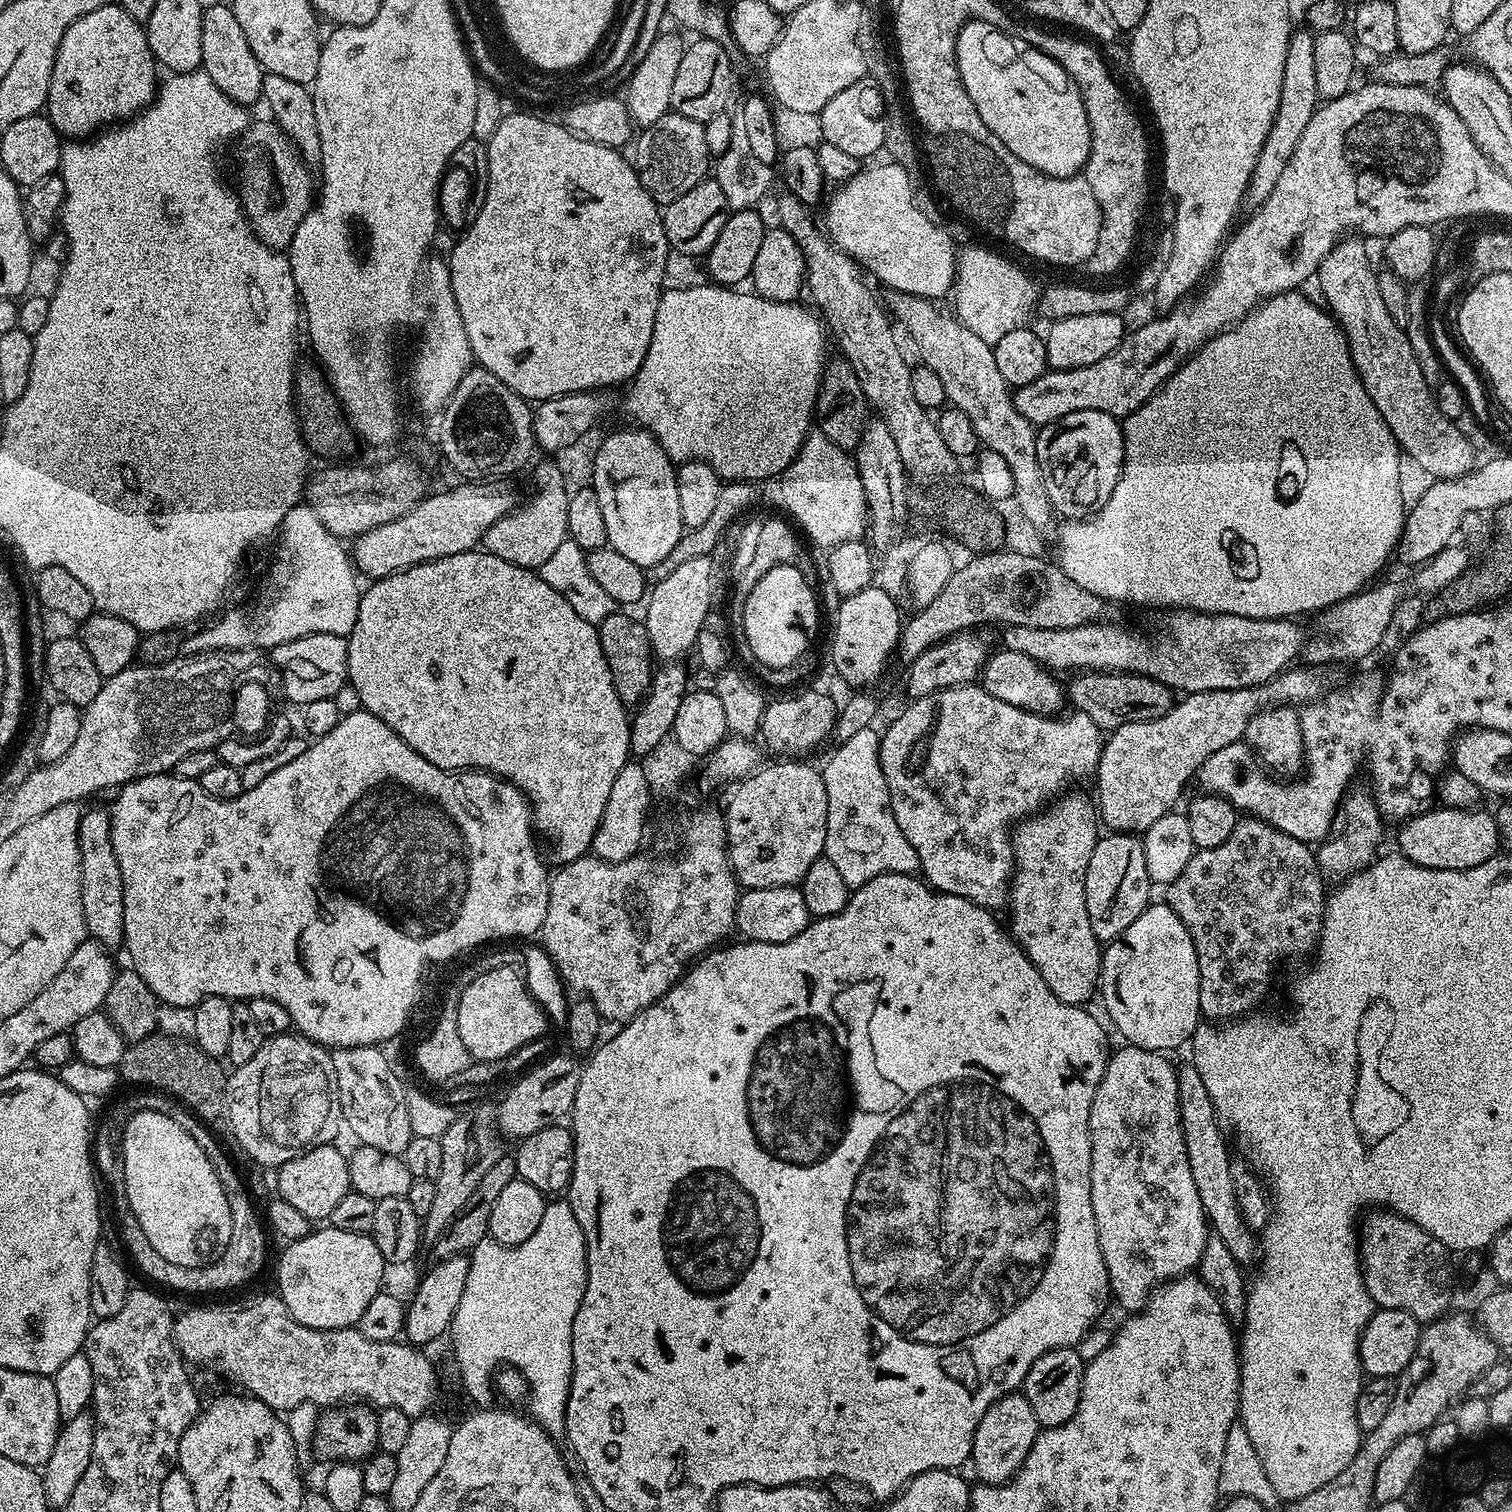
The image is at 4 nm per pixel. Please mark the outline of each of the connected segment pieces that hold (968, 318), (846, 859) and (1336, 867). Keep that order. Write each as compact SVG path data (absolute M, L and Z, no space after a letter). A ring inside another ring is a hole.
M980 246L962 248L957 257L956 282L952 291L957 319L983 341L993 345L1010 330L1025 327L1037 307L1040 292L1031 278L1008 259Z
M875 727L858 730L847 742L836 744L828 765L822 768L828 803L824 855L842 873L849 890L882 874L912 874L920 867L914 846L906 842L906 834L894 818L890 789L880 765L881 733L876 731Z
M1351 791L1344 798L1338 827L1315 849L1320 872L1329 881L1343 882L1355 872L1364 871L1371 866L1373 860L1377 859L1381 851L1379 848L1384 840L1385 821L1380 815L1375 799L1367 791L1364 792L1352 793Z

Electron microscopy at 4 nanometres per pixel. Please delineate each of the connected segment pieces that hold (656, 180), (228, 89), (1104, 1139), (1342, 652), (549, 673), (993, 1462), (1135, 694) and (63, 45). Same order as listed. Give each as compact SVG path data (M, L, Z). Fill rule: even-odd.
M669 110L665 116L658 118L658 122L654 122L649 128L643 129L635 137L635 144L634 167L638 178L650 194L650 198L654 198L656 203L661 206L666 206L670 202L682 198L682 194L686 194L686 190L690 190L690 186L698 186L698 182L709 175L710 153L706 146L704 125L699 124L694 118L686 118L682 114Z
M208 4L202 18L202 71L234 102L252 106L255 100L261 99L265 71L260 67L258 58L254 58L254 50L250 50L250 42L246 42L246 34L242 34L242 26L238 18L234 18L234 10L227 4Z
M1120 1046L1120 1048L1111 1053L1108 1057L1108 1065L1102 1074L1102 1082L1098 1082L1098 1090L1094 1094L1094 1102L1090 1106L1090 1118L1088 1119L1088 1129L1090 1130L1090 1146L1092 1153L1090 1154L1090 1202L1094 1206L1094 1226L1098 1230L1098 1246L1102 1250L1102 1262L1106 1262L1106 1274L1108 1275L1108 1287L1110 1289L1110 1296L1113 1301L1117 1300L1122 1307L1125 1308L1125 1313L1132 1314L1144 1307L1148 1303L1148 1297L1165 1282L1171 1282L1178 1276L1187 1276L1193 1270L1199 1269L1200 1259L1202 1258L1202 1250L1206 1250L1206 1242L1210 1235L1210 1223L1208 1217L1204 1213L1202 1206L1202 1198L1198 1198L1198 1189L1194 1186L1194 1174L1190 1174L1190 1158L1186 1156L1186 1138L1182 1138L1182 1124L1180 1122L1180 1107L1178 1106L1177 1096L1177 1078L1174 1064L1168 1061L1169 1057L1162 1052L1151 1052L1145 1048L1134 1048L1131 1046Z
M1396 584L1372 587L1365 587L1345 600L1339 600L1315 617L1317 620L1312 628L1312 637L1309 640L1307 637L1306 640L1309 665L1333 666L1332 664L1344 664L1347 660L1360 660L1383 645L1386 626L1390 626L1390 618L1394 618L1394 610L1405 599L1406 592Z
M483 550L450 554L450 558L415 564L412 568L373 580L367 586L369 588L365 587L360 597L357 622L347 637L348 683L358 690L361 709L386 722L386 726L390 726L402 742L409 744L434 766L449 770L487 770L513 784L524 793L531 807L535 831L541 837L544 835L552 839L561 865L585 855L592 847L592 839L606 810L606 798L610 798L614 778L618 778L618 770L629 763L632 750L630 712L614 690L610 666L602 654L597 625L586 622L586 618L582 618L582 614L578 614L574 606L570 606L570 602L566 602L566 598L562 598L562 594L551 588L533 569L502 562L502 558Z
M1017 1390L998 1398L998 1402L994 1402L994 1406L982 1414L982 1422L978 1422L978 1430L974 1430L970 1464L976 1467L975 1479L989 1484L1011 1480L1041 1430L1034 1418L1034 1409L1030 1402L1026 1402L1023 1391Z
M1080 670L1072 681L1067 681L1066 696L1075 711L1086 714L1102 730L1121 728L1130 722L1150 722L1162 718L1174 703L1173 689L1167 688L1149 676L1138 676L1135 672L1097 672Z
M110 2L106 6L102 6L98 10L86 14L82 18L78 18L78 22L74 22L70 26L70 30L66 30L66 34L62 34L62 42L58 46L58 54L54 58L52 77L50 78L50 90L48 91L48 103L46 105L48 121L56 127L56 130L60 133L61 137L88 138L93 134L99 133L105 126L115 126L123 121L131 120L137 112L147 108L148 105L155 100L158 91L156 72L158 73L158 65L156 63L156 58L152 55L152 51L148 45L148 33L145 25L139 20L130 18L130 14L126 14L126 10L122 10L119 3Z

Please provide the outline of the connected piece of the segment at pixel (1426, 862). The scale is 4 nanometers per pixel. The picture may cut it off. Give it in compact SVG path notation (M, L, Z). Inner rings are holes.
M1443 806L1429 807L1428 811L1421 812L1401 823L1399 855L1406 857L1418 866L1426 866L1434 870L1470 870L1470 866L1482 866L1491 856L1497 855L1501 847L1496 817L1491 811L1473 810L1470 808L1445 808Z

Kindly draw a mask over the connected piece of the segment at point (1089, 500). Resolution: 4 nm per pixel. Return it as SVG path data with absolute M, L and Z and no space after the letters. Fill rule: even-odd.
M1078 410L1043 425L1036 434L1038 466L1053 509L1064 518L1084 518L1101 508L1114 490L1124 465L1121 421L1098 410Z

